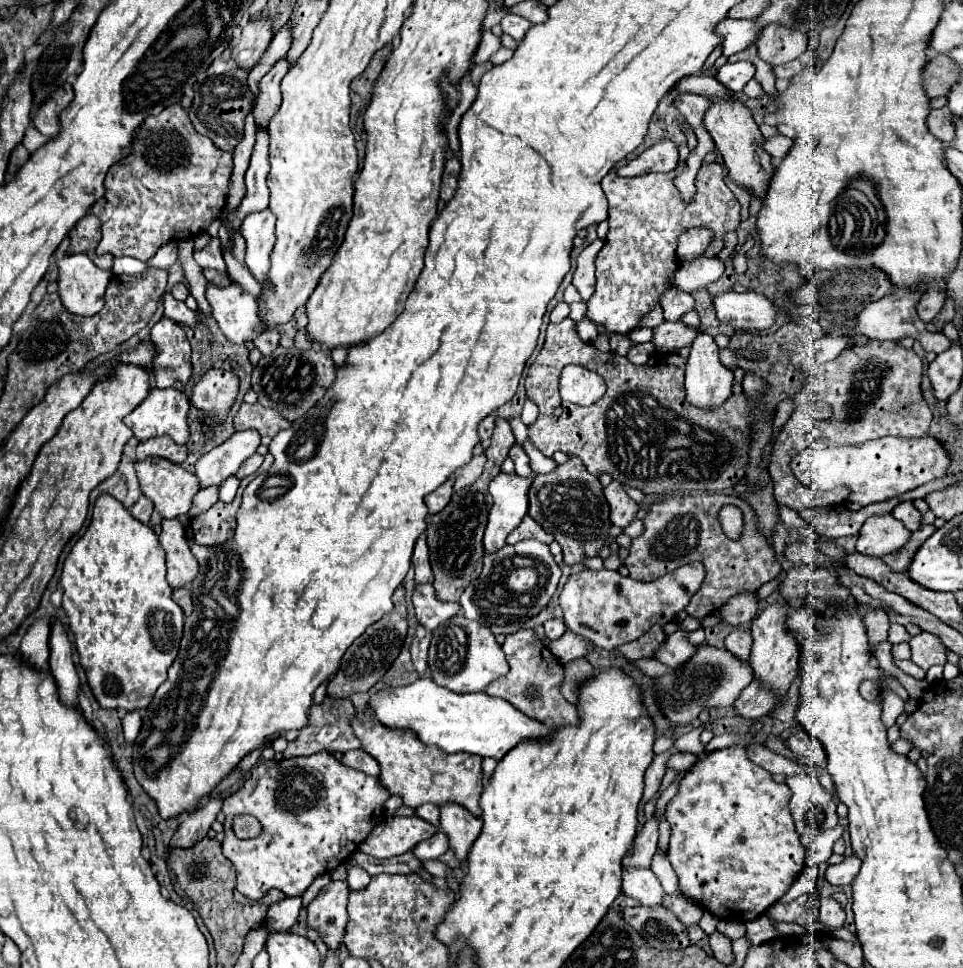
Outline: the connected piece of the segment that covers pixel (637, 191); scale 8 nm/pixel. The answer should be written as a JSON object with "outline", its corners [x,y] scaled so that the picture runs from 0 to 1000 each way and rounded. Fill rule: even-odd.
{"outline":[[[735,168],[735,170],[727,173],[727,177],[723,181],[723,195],[725,197],[723,197],[721,208],[717,212],[712,212],[706,206],[704,195],[698,191],[700,183],[708,175],[710,175],[710,170],[706,170],[704,175],[700,175],[696,179],[673,179],[673,181],[665,181],[665,183],[642,183],[638,177],[633,177],[625,185],[625,197],[631,206],[631,232],[633,232],[633,237],[629,243],[629,251],[627,251],[627,255],[619,268],[619,301],[609,311],[609,315],[611,315],[609,330],[613,330],[615,334],[627,336],[631,342],[638,342],[638,344],[650,344],[650,342],[658,340],[665,334],[665,327],[671,325],[683,313],[685,305],[696,296],[694,284],[698,284],[698,280],[704,276],[702,249],[710,237],[725,235],[725,232],[739,237],[741,249],[739,249],[739,253],[731,265],[744,265],[750,257],[752,243],[766,235],[768,212],[766,212],[764,204],[760,201],[760,197],[752,189],[750,173],[746,168]]]}

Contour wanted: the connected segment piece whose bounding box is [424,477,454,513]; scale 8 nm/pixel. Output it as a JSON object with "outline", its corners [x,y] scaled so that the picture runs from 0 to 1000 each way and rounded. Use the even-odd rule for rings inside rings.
{"outline":[[[467,493],[465,497],[461,497],[461,501],[457,501],[453,507],[442,511],[440,518],[442,518],[442,524],[444,524],[447,530],[455,530],[455,528],[459,528],[465,522],[465,518],[469,513],[469,501],[471,501],[471,497]]]}

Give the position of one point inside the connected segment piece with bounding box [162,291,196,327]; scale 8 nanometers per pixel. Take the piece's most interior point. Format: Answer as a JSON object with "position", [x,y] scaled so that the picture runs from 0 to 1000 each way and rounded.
{"position":[183,320]}

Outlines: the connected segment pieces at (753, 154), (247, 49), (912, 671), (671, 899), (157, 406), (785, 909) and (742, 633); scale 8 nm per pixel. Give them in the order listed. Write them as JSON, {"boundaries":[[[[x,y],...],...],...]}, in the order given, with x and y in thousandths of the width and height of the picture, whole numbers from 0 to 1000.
{"boundaries":[[[[760,98],[760,104],[739,104],[735,115],[731,117],[731,131],[741,144],[746,156],[752,162],[752,168],[758,177],[758,183],[764,191],[781,197],[787,204],[795,201],[798,187],[804,181],[804,168],[802,162],[789,152],[791,150],[791,137],[787,129],[781,123],[779,113],[768,104],[764,98]]],[[[266,18],[264,22],[260,22],[251,30],[251,40],[241,51],[241,65],[245,69],[251,69],[251,71],[258,73],[264,67],[268,67],[270,59],[274,57],[274,53],[278,51],[280,42],[282,42],[280,26],[282,26],[280,22],[274,22],[272,18]]],[[[927,681],[929,687],[935,690],[938,694],[947,699],[958,702],[962,699],[962,693],[958,693],[957,690],[953,689],[951,686],[947,685],[945,682],[930,682]]],[[[692,925],[688,936],[696,939],[712,957],[725,955],[730,946],[730,938],[705,925]]],[[[158,400],[154,410],[129,433],[143,456],[174,449],[183,458],[195,454],[195,410],[185,402]]],[[[841,920],[820,933],[802,935],[795,941],[795,945],[804,951],[816,951],[816,954],[829,954],[833,958],[841,958],[849,949],[849,937],[852,937],[852,927],[847,920]]],[[[762,650],[762,652],[754,658],[752,666],[754,666],[754,670],[756,670],[760,677],[764,677],[764,679],[771,681],[771,683],[777,683],[777,679],[779,679],[779,668],[781,668],[781,656],[779,656],[777,650]]]]}

